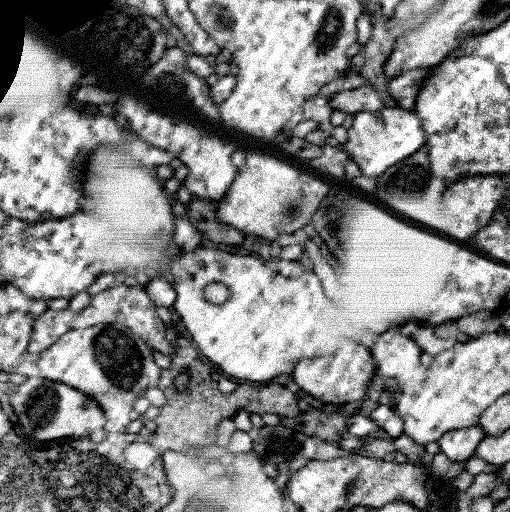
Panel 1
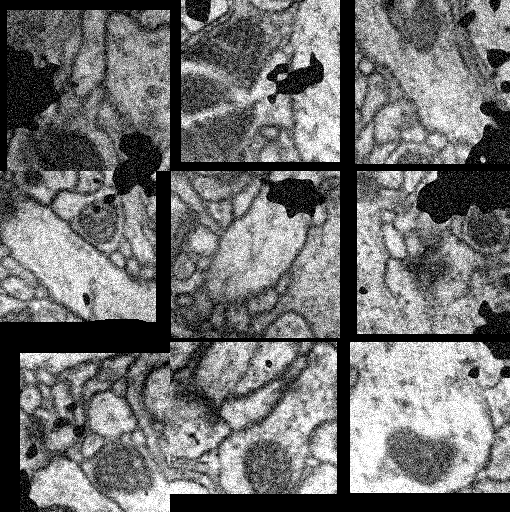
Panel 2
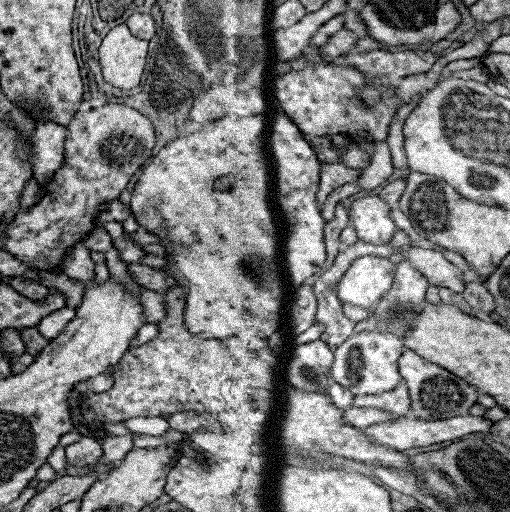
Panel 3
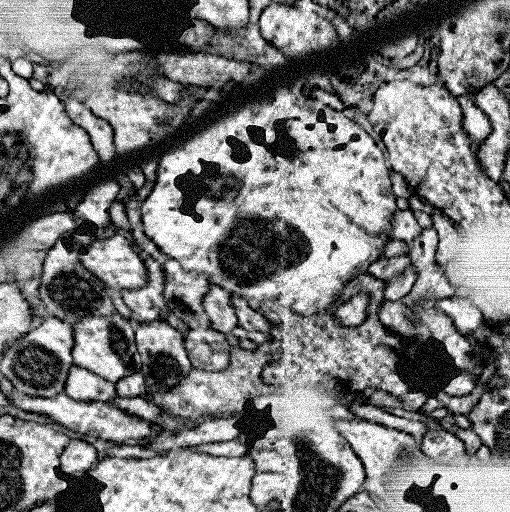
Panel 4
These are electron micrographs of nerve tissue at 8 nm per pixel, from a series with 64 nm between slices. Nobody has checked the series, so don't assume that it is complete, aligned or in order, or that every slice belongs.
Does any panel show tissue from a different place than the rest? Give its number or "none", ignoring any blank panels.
1

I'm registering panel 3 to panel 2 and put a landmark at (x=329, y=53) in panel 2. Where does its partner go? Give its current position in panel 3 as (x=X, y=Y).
(x=217, y=165)

